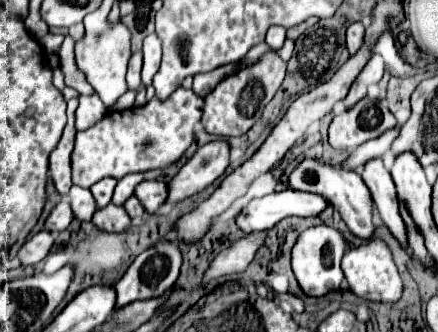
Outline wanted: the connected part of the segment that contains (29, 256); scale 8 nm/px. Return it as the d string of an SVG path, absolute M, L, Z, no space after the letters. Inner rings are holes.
M50 231L36 233L18 251L18 257L20 257L22 265L36 265L36 263L40 263L50 253L52 243L54 243L54 235L50 235Z

